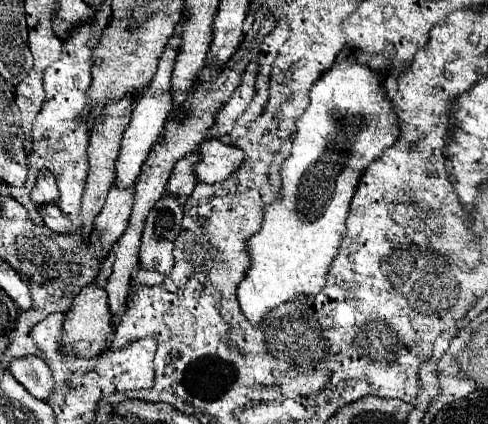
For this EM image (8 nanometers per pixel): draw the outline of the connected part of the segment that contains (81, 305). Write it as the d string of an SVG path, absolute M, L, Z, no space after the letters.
M86 285L72 301L70 309L66 311L66 319L62 325L62 335L60 335L60 349L62 355L74 355L80 359L98 355L108 349L110 337L114 333L114 325L110 321L110 309L106 303L106 291L96 287L96 285Z

